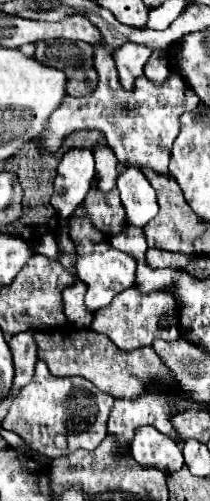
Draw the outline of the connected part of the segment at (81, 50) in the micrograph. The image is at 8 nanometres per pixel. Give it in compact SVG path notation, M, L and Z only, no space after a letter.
M49 40L37 42L33 58L47 66L59 68L67 76L69 96L87 96L97 84L97 72L91 64L91 46L85 42Z

